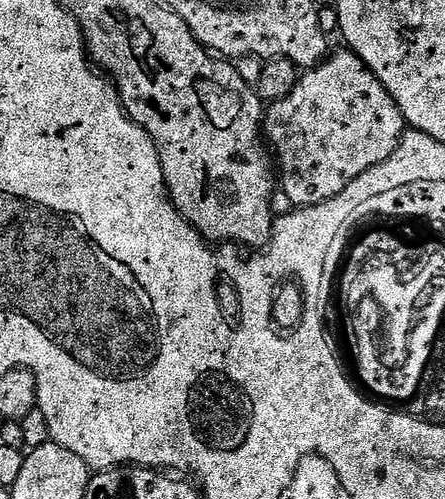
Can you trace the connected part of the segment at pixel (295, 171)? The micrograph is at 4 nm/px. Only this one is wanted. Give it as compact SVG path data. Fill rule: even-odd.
M343 50L305 70L296 88L287 97L275 100L267 108L262 123L263 134L278 160L282 191L288 194L291 206L296 209L317 206L338 197L353 181L362 177L362 173L386 162L400 148L400 140L406 134L404 114L398 109L382 81L378 81L375 73L369 71L368 66L353 51Z

